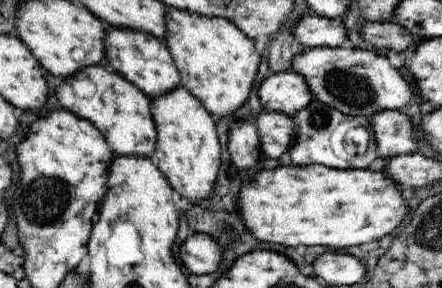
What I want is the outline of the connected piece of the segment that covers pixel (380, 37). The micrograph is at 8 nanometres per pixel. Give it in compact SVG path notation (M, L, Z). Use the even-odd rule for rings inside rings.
M395 21L367 22L362 27L362 35L366 41L376 47L386 47L386 49L404 52L411 45L422 41L420 36L414 35Z

